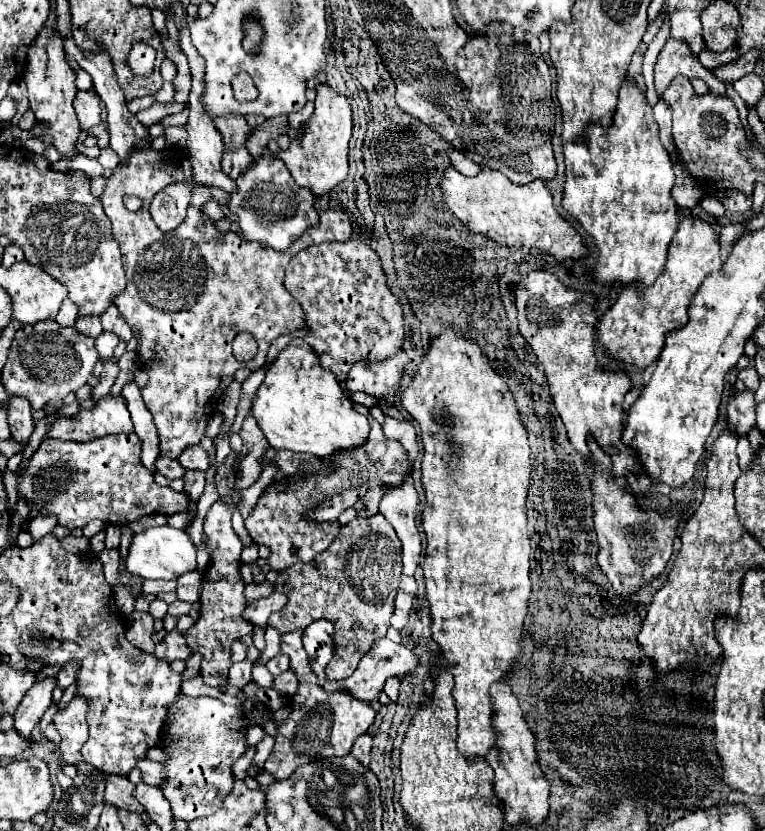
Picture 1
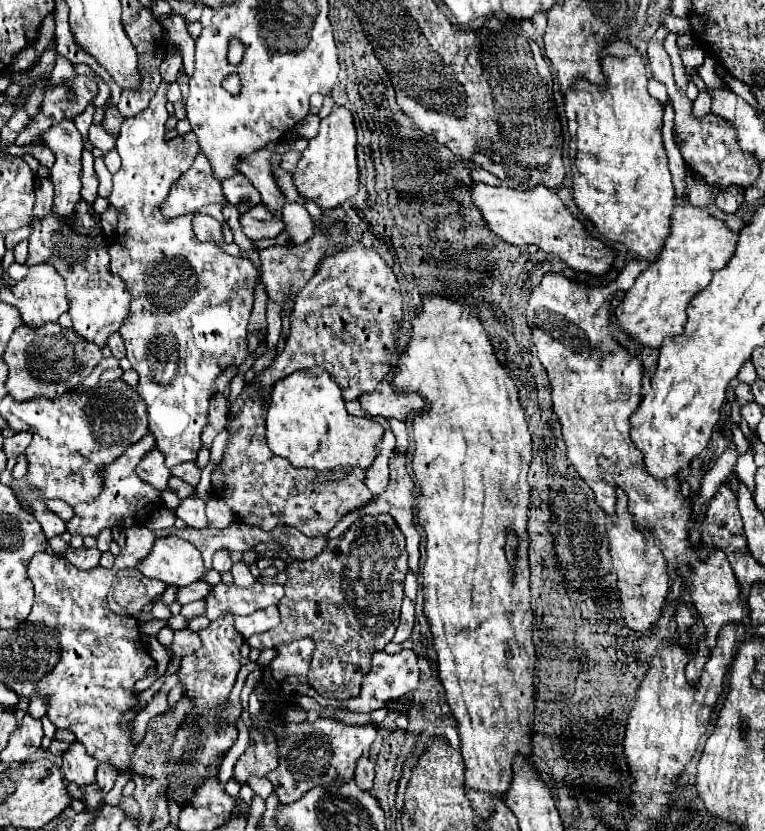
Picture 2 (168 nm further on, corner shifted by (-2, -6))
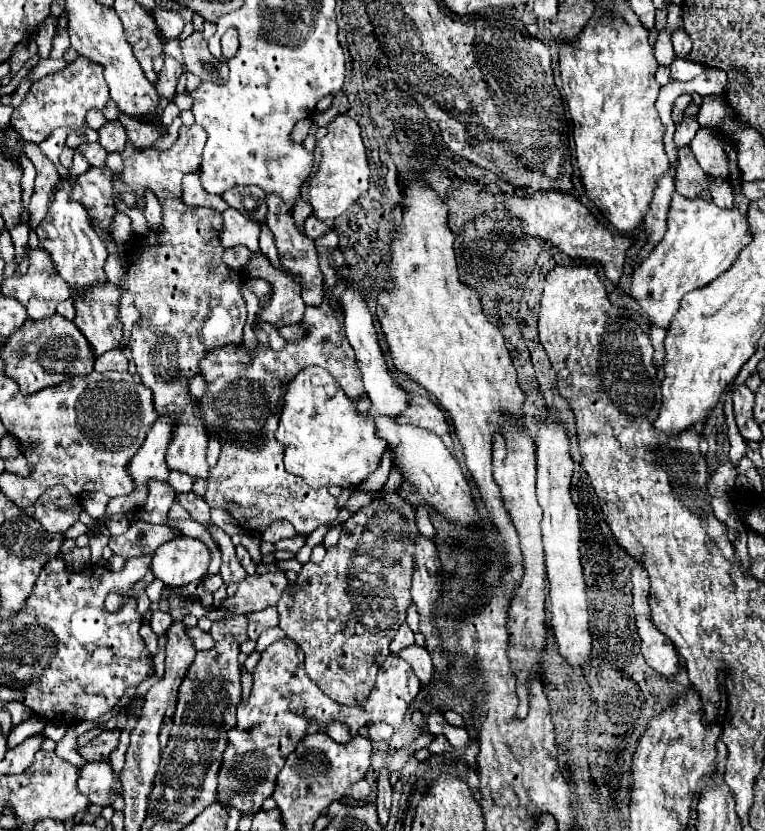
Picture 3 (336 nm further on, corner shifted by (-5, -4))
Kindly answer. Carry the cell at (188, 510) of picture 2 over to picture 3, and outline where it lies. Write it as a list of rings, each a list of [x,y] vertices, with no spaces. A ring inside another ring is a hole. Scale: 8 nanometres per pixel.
[[[215,523],[205,525],[205,529],[209,531],[209,535],[213,537],[213,541],[217,543],[217,547],[221,551],[221,571],[219,571],[219,575],[223,577],[225,585],[235,583],[235,581],[243,581],[247,573],[245,573],[243,565],[239,563],[239,559],[235,555],[235,545],[231,543],[231,537],[223,529],[219,529]]]

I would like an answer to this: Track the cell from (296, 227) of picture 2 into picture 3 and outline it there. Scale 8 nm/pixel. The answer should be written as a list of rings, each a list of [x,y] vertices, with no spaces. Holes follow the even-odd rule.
[[[307,217],[307,221],[305,221],[305,225],[303,225],[303,231],[305,231],[305,235],[307,237],[311,237],[311,239],[317,239],[317,237],[321,237],[323,233],[327,233],[327,231],[331,231],[333,229],[333,225],[331,223],[321,223],[321,221],[317,221],[317,217]]]

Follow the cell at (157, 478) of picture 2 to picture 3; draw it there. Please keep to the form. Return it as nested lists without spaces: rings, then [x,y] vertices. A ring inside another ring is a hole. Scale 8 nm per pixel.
[[[151,481],[149,483],[149,499],[141,509],[141,519],[147,523],[167,523],[167,511],[175,499],[173,487],[167,481]]]

